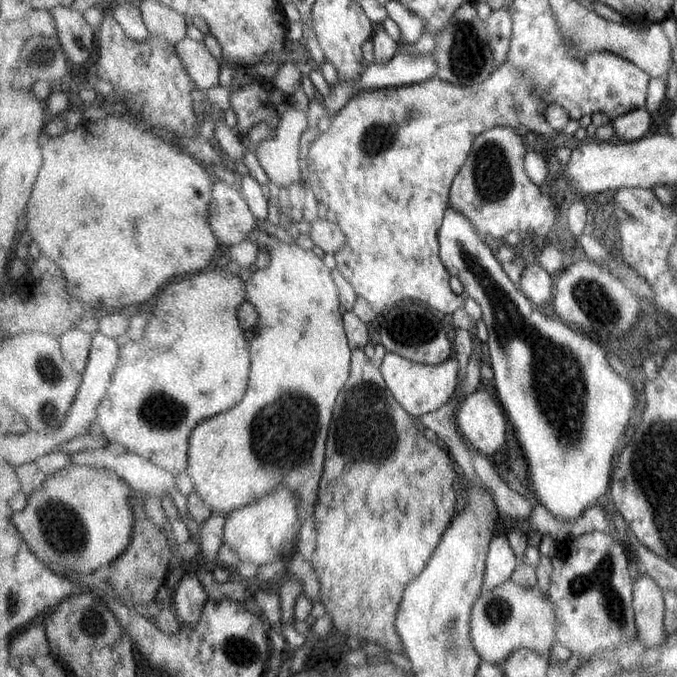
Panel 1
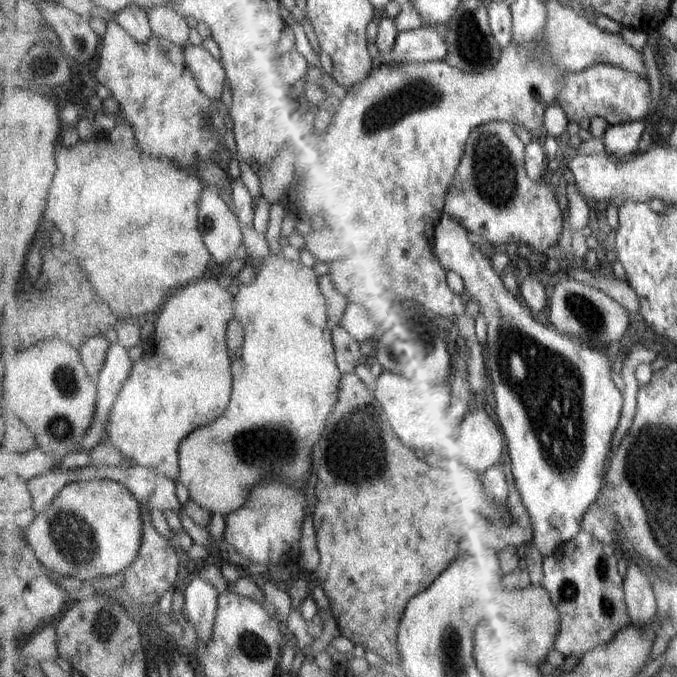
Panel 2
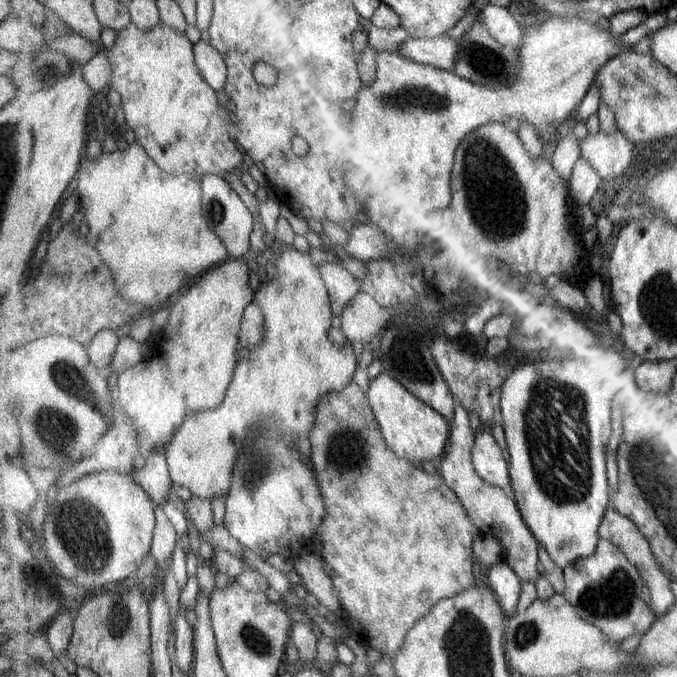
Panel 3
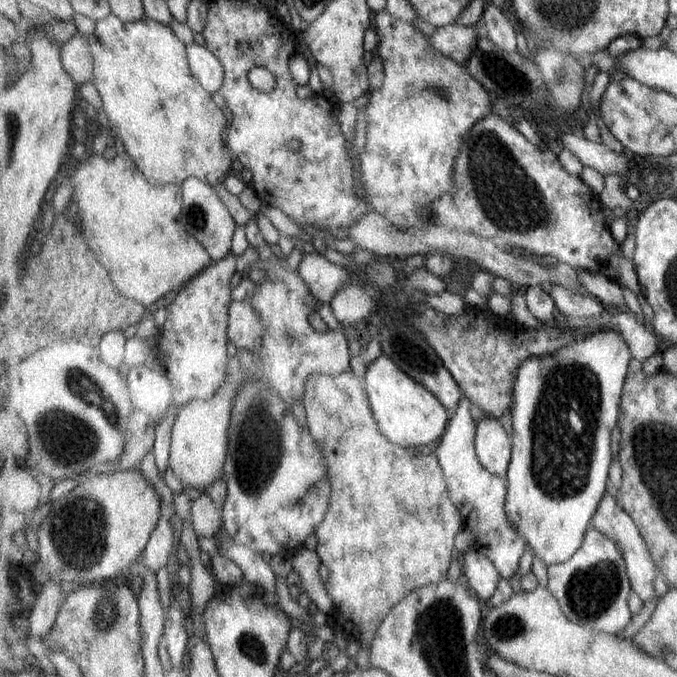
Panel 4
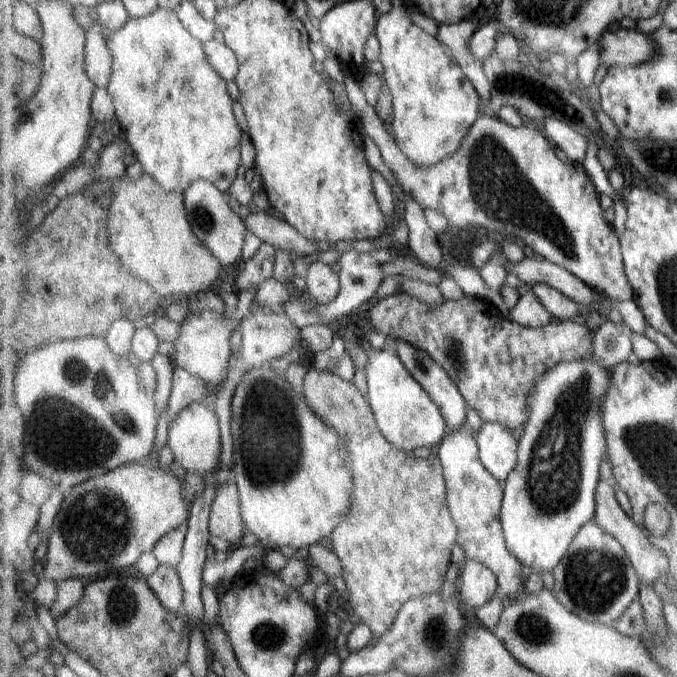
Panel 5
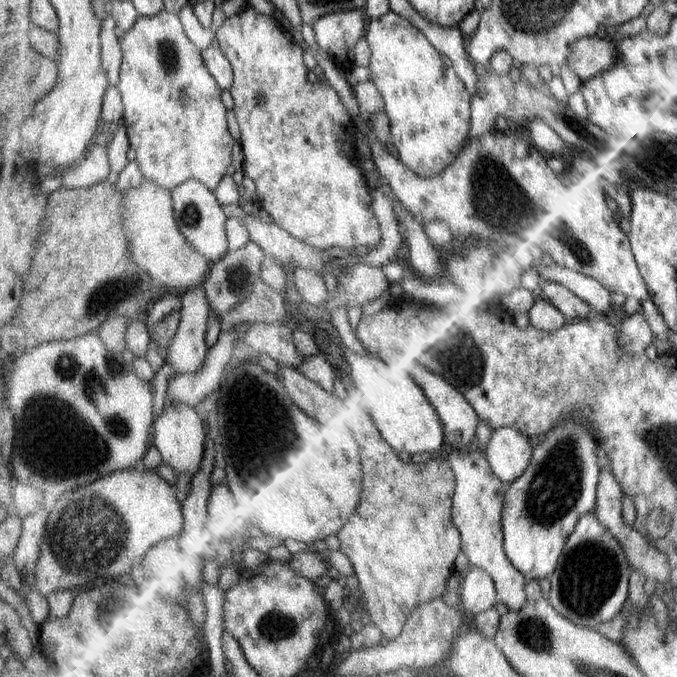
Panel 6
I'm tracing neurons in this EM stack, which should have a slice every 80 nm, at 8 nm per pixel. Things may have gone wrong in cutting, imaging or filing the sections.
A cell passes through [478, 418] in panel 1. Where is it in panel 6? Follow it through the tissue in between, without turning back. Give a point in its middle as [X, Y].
[508, 449]

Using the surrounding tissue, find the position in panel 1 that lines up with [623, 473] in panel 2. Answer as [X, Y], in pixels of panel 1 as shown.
[632, 470]

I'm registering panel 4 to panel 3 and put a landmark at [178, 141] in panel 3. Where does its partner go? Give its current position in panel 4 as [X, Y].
[163, 143]

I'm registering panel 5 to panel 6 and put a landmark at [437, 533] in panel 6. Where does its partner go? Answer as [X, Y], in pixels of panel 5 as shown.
[434, 530]

